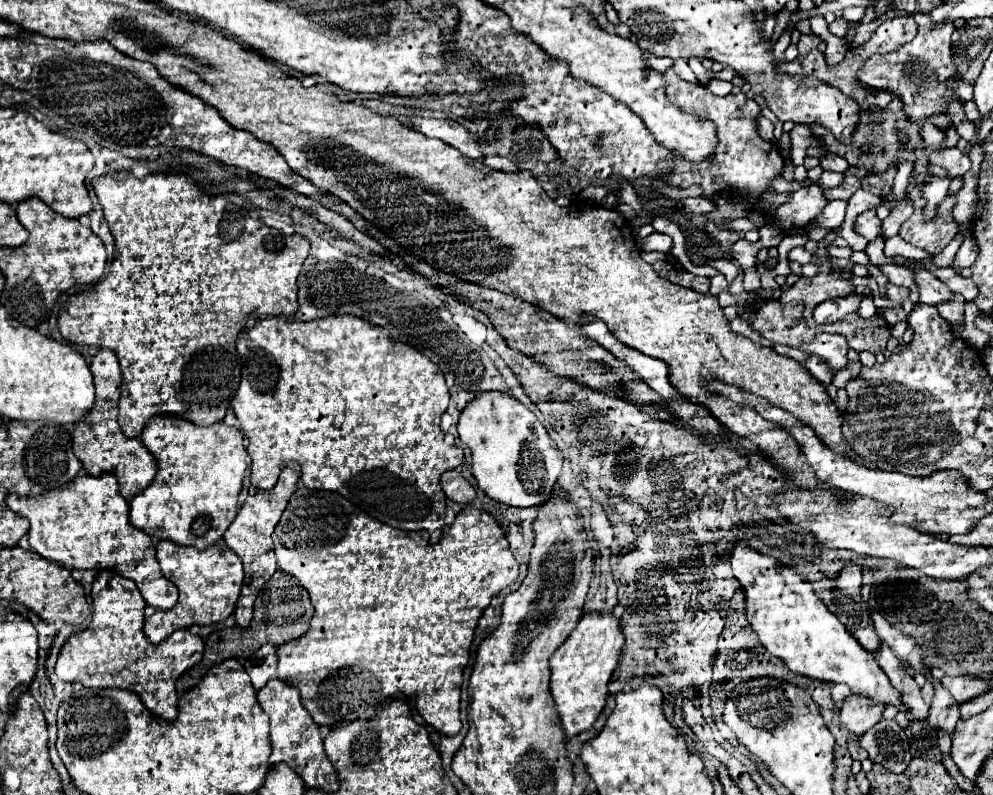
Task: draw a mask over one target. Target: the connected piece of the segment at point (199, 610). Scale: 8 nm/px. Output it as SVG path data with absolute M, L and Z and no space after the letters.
M159 541L157 561L163 575L177 585L179 601L173 609L155 611L145 619L145 635L151 643L161 643L177 629L225 621L235 611L235 603L243 587L243 565L237 553L233 553L225 543L215 543L207 549L195 549L181 547L171 541Z

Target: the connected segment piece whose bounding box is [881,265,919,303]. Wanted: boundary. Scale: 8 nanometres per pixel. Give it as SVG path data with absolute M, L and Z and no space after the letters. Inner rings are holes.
M881 265L881 271L883 275L895 283L895 285L903 285L909 289L911 293L911 301L917 303L917 295L919 295L919 289L917 289L917 283L915 283L915 275L911 269L907 267L899 267L899 265Z

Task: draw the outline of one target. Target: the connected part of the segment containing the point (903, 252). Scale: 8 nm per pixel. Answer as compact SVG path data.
M899 235L889 237L889 239L885 241L883 253L885 253L887 257L901 255L901 257L907 257L907 259L927 259L927 257L931 257L927 251L917 249L917 247L911 247L911 245L909 245L907 241L903 241Z

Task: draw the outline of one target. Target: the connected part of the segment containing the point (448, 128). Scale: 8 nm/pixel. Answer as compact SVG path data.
M411 117L413 129L421 131L427 137L435 137L445 141L447 145L459 149L463 155L483 161L485 155L481 151L479 141L457 121L441 121L441 119L421 119L421 117Z

